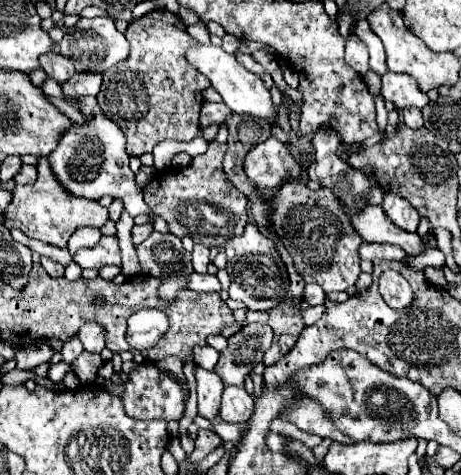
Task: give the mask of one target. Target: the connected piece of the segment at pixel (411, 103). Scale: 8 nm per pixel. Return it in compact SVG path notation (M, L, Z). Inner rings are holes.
M386 71L382 75L382 95L386 101L392 101L396 107L416 107L422 109L428 103L428 97L418 91L410 75Z

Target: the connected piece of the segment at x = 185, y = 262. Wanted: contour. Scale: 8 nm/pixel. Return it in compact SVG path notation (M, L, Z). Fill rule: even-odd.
M154 231L144 243L136 245L142 273L158 275L162 279L160 295L164 299L174 299L178 289L184 289L188 283L190 253L184 251L182 241L172 233Z

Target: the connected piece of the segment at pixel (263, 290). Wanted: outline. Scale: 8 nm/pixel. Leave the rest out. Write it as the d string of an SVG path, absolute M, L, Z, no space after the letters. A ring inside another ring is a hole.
M254 223L246 225L244 235L228 239L224 251L228 257L226 271L230 275L228 291L234 301L244 303L248 311L270 311L270 307L282 303L282 299L286 297L286 287L290 285L286 275L286 265L282 263L282 259L278 259L274 243L270 243L270 239L266 239L266 235L262 235L258 227L254 227Z

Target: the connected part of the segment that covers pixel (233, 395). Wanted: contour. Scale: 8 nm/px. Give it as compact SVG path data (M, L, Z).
M226 387L222 393L220 417L228 423L244 423L254 413L254 399L244 387Z

